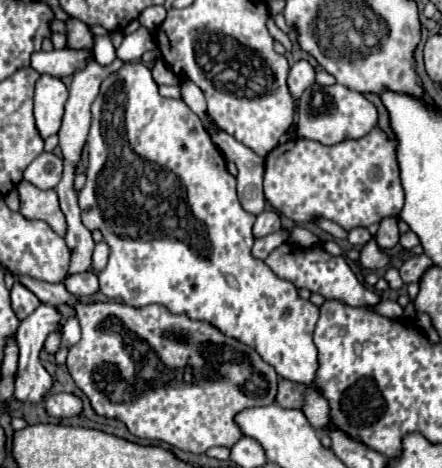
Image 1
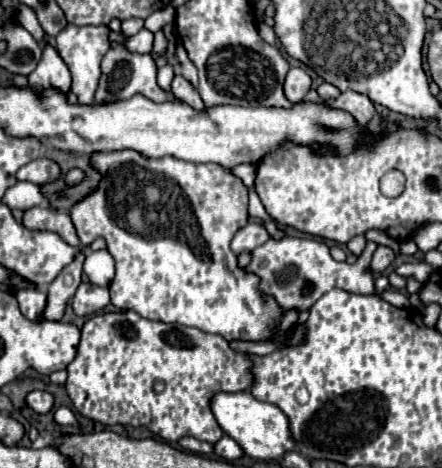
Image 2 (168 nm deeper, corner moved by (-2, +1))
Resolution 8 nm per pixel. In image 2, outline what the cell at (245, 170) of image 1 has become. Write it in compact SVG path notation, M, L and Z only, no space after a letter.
M174 76L172 80L172 92L176 98L182 98L186 100L186 104L190 104L192 108L206 108L206 104L202 102L200 94L190 86L190 82L184 78L184 76Z

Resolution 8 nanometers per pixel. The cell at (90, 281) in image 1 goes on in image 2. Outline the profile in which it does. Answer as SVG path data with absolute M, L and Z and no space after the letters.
M82 282L72 298L72 308L78 316L86 316L102 310L108 302L110 302L108 288L96 286L92 282Z

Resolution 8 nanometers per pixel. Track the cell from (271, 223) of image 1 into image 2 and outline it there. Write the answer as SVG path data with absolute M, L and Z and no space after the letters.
M250 222L242 230L238 230L238 234L234 236L232 250L236 254L242 254L244 250L254 250L254 248L262 246L268 238L270 238L270 234L266 232L266 228L260 222Z

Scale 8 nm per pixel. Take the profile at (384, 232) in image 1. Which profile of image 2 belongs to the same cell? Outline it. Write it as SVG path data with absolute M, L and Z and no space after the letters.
M378 246L376 252L374 252L374 258L372 258L372 270L374 272L382 272L386 266L390 266L390 262L396 258L394 250L388 248L388 246Z

